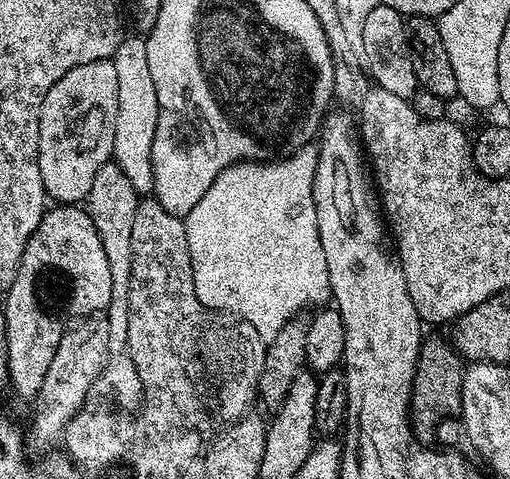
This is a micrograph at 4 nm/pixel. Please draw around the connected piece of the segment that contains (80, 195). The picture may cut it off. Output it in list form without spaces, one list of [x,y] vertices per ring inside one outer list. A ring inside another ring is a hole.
[[[101,59],[100,61],[92,61],[88,65],[76,65],[76,69],[72,69],[68,73],[64,73],[64,77],[60,77],[60,81],[56,81],[56,85],[52,85],[52,89],[48,89],[48,93],[44,97],[44,105],[40,105],[40,141],[38,142],[38,164],[40,165],[40,177],[44,181],[44,189],[47,196],[55,204],[58,205],[78,205],[85,200],[87,193],[92,189],[92,181],[96,181],[96,171],[100,169],[100,165],[111,162],[114,153],[114,134],[116,133],[116,113],[118,112],[118,98],[120,97],[120,89],[116,78],[116,65],[113,59]]]

